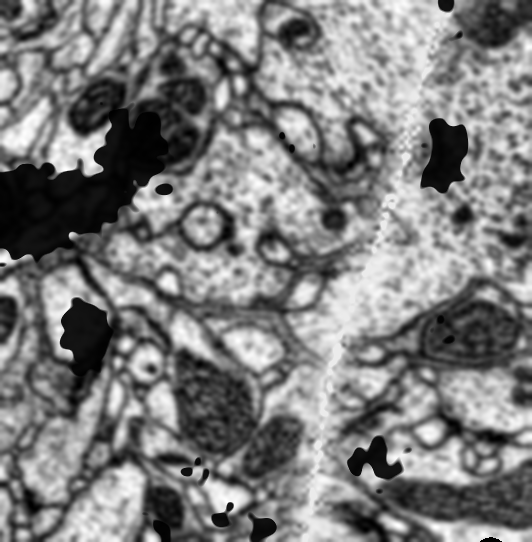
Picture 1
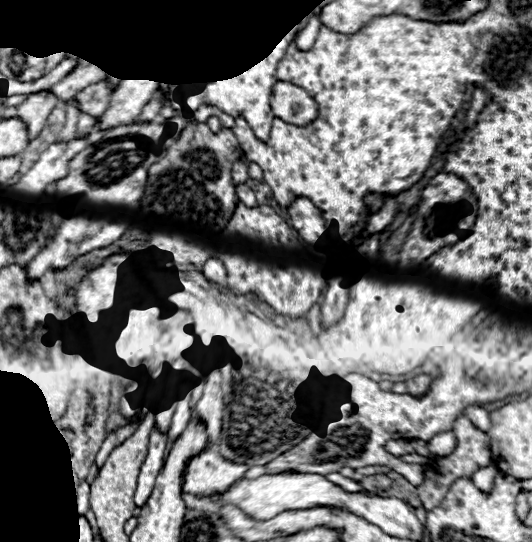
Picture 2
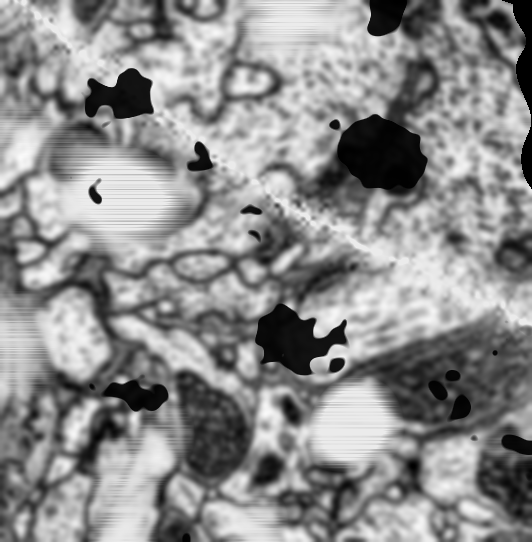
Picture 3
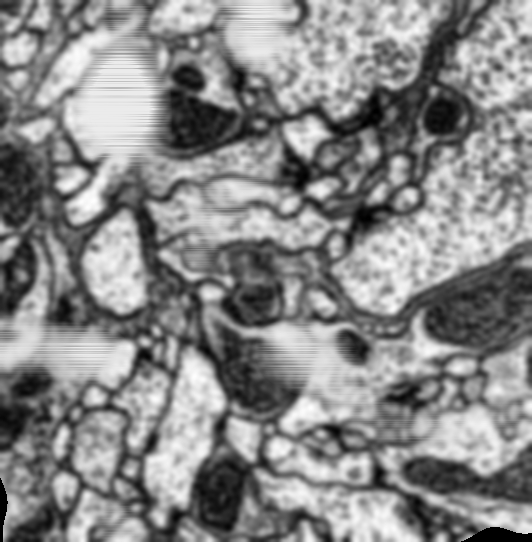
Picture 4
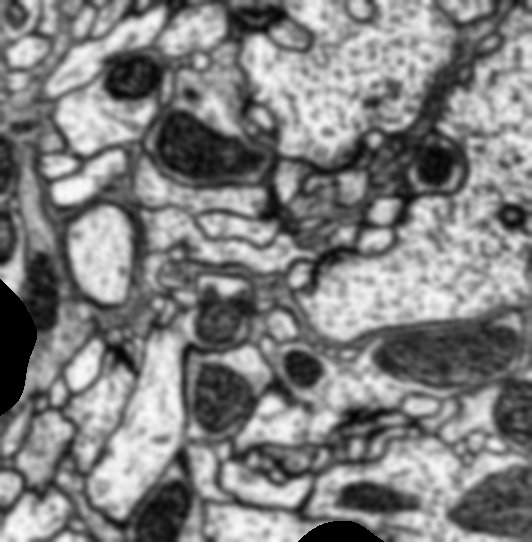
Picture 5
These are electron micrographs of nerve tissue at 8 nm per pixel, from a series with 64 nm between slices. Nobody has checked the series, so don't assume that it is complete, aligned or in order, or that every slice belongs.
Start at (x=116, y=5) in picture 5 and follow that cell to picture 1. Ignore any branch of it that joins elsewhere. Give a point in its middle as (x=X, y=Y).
(x=78, y=50)

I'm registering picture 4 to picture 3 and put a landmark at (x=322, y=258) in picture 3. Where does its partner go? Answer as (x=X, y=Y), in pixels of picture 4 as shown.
(x=356, y=197)

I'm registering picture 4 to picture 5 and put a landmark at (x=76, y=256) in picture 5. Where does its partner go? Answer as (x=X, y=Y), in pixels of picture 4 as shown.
(x=96, y=268)

